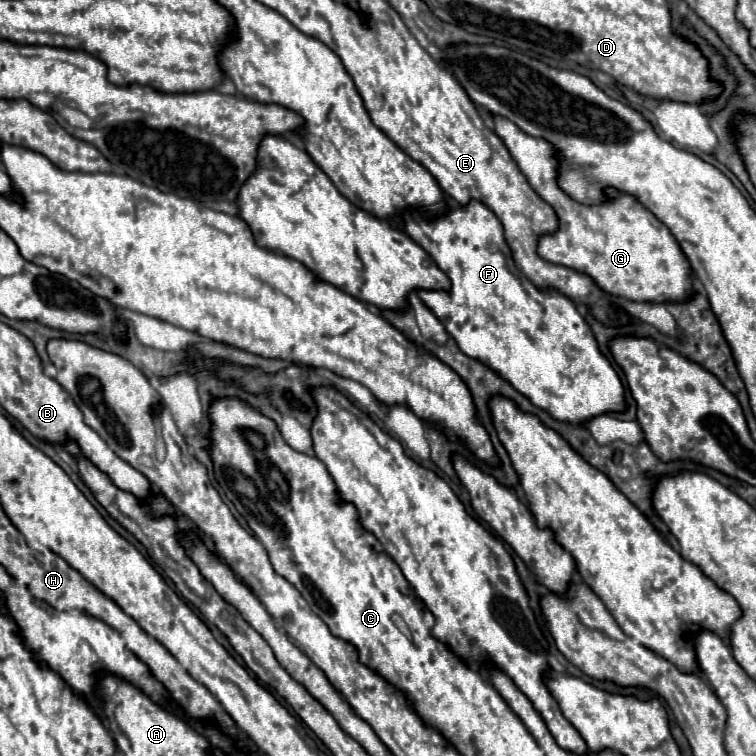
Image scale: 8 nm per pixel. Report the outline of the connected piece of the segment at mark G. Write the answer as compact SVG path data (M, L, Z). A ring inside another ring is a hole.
M494 115L492 121L494 121L494 133L504 141L506 149L518 163L520 171L524 173L532 189L558 215L558 229L538 239L538 255L542 259L556 263L556 265L570 267L578 273L584 273L592 277L594 283L602 291L622 295L632 301L664 303L664 301L684 301L690 297L694 287L690 279L692 267L688 259L680 251L680 245L676 243L676 239L672 239L672 233L668 231L668 227L664 227L664 223L660 223L642 203L636 203L632 195L620 195L620 191L616 191L614 187L612 191L608 191L608 199L604 199L604 203L598 203L598 205L576 203L576 199L572 199L570 195L564 195L564 191L560 191L560 185L556 183L556 159L552 159L552 143L548 143L546 139L532 139L532 135L524 135L524 131L516 127L516 123L508 123L508 119L500 119L500 115Z

